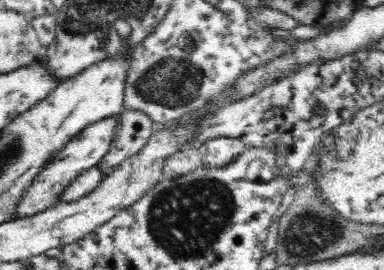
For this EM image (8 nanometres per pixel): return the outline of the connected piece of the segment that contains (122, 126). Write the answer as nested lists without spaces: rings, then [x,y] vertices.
[[[125,110],[117,115],[117,133],[111,142],[107,155],[98,163],[105,172],[111,172],[124,159],[137,153],[147,143],[152,131],[157,127],[146,114],[135,110]]]

